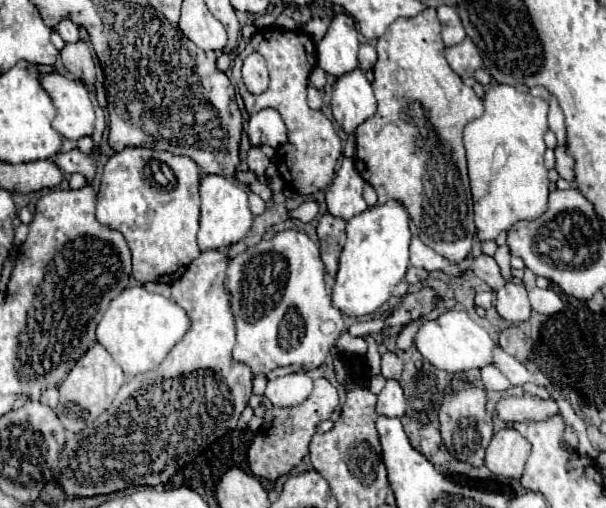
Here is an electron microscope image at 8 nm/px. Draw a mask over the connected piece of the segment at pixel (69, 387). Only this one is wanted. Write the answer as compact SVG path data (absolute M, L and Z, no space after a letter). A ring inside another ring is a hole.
M95 344L93 348L89 348L81 360L71 368L69 376L63 380L63 384L59 386L59 404L57 404L57 416L61 420L61 424L69 430L69 432L81 432L89 422L93 422L103 410L107 410L117 394L117 390L123 386L125 382L125 374L119 368L119 364L111 358L111 354L101 346Z

